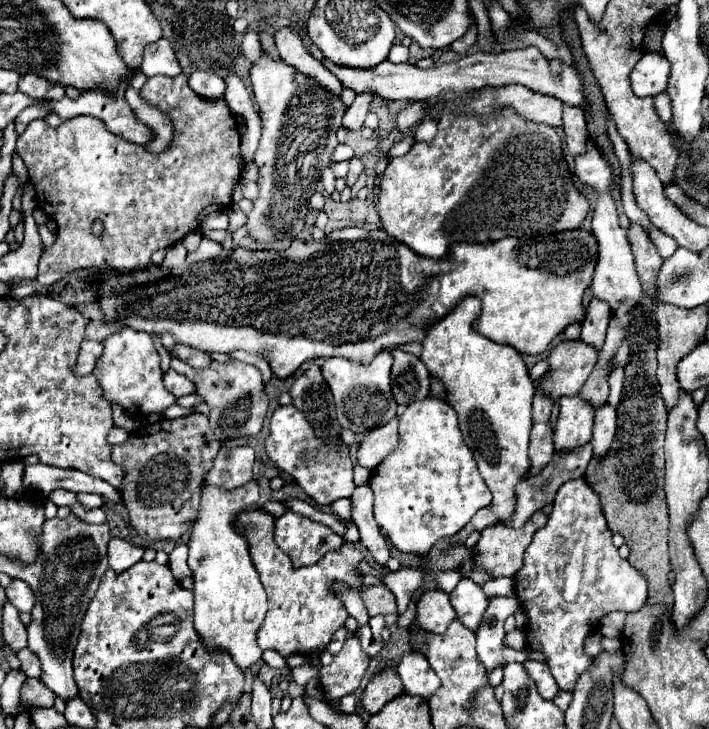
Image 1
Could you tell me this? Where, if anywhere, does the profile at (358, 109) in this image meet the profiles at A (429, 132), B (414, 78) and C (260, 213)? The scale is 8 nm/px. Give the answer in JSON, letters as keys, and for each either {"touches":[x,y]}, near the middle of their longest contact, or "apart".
{"A":"apart","B":{"touches":[367,91]},"C":{"touches":[343,116]}}

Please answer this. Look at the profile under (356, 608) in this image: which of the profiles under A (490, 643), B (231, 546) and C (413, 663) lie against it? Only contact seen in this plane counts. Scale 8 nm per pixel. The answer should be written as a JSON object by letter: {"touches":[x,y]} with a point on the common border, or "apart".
{"A":"apart","B":"apart","C":"apart"}

